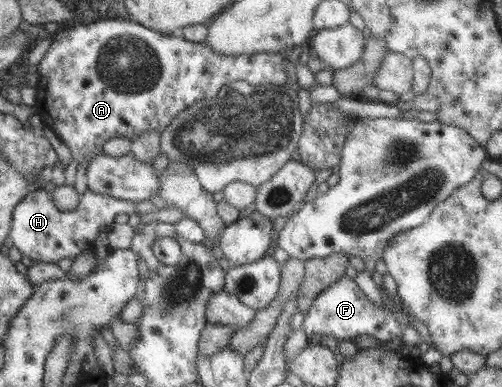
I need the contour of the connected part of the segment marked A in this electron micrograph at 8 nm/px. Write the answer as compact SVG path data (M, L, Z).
M104 19L104 21L94 21L88 24L75 24L71 29L58 31L53 35L50 48L47 50L38 67L39 80L37 82L37 103L36 103L36 122L39 126L52 129L57 136L66 143L71 149L71 154L82 163L83 159L93 158L103 153L104 142L116 136L122 136L128 139L134 139L136 136L152 131L164 131L164 128L176 117L181 111L190 107L199 99L217 99L220 88L226 83L236 81L246 81L249 86L262 86L266 84L282 84L286 83L286 71L284 71L284 55L282 52L262 52L255 54L240 55L222 55L214 51L208 44L203 42L188 41L180 34L162 35L149 27L144 27L136 21L122 21L122 19Z

